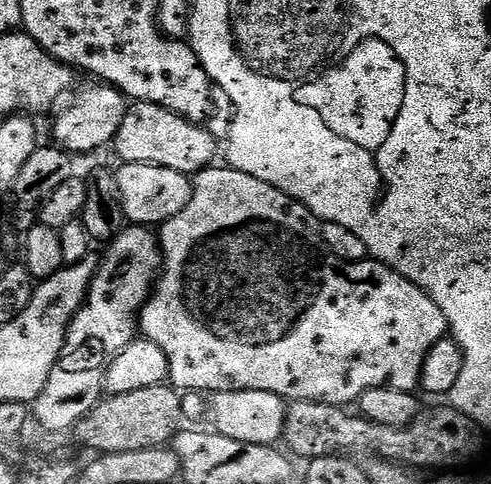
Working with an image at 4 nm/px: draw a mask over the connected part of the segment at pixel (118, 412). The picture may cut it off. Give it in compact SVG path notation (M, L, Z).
M169 385L139 388L137 391L117 393L99 401L83 420L73 428L73 435L92 452L126 453L160 448L168 444L182 420L180 392Z

